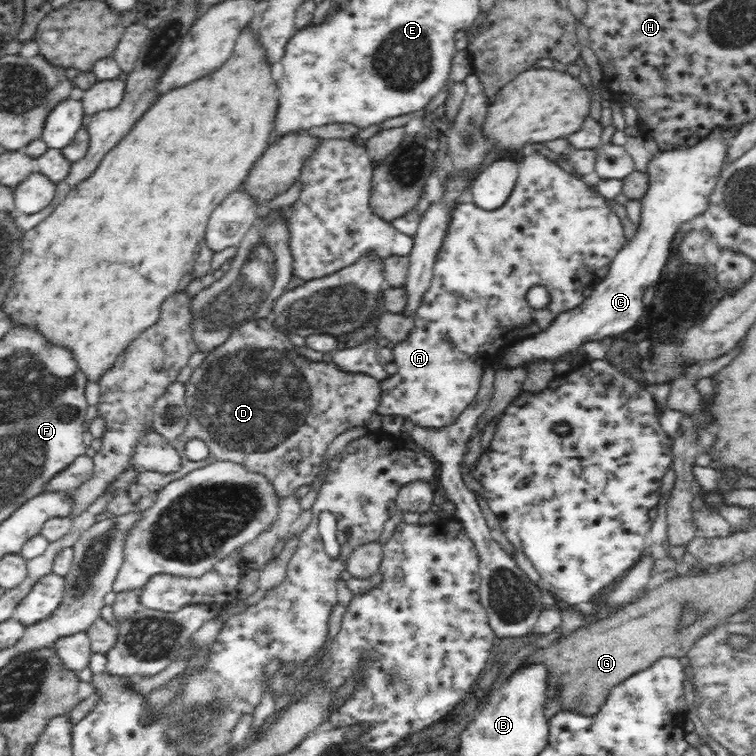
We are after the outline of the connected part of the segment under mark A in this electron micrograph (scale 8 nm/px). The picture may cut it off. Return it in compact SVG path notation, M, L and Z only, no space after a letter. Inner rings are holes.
M536 152L530 156L523 155L519 163L519 175L517 176L516 184L511 190L508 198L495 209L484 209L480 205L472 202L458 203L456 208L452 210L452 220L448 226L448 234L444 238L444 243L436 255L433 264L433 275L431 276L430 284L427 286L419 305L413 312L412 320L414 324L410 332L406 335L404 340L397 342L396 346L392 348L394 352L394 362L398 366L397 373L393 374L384 380L380 381L382 387L382 400L376 414L382 416L387 414L398 414L402 418L408 418L417 426L426 428L442 428L450 426L454 420L458 420L459 414L466 408L466 405L476 396L477 390L480 388L480 380L484 370L492 362L502 349L510 346L514 341L522 340L534 333L545 329L550 321L559 313L566 309L577 307L583 301L584 288L592 282L596 282L596 270L604 268L606 264L610 264L613 258L626 246L626 237L624 237L624 226L620 216L616 214L614 206L610 199L607 199L596 188L596 182L593 178L585 176L570 174L566 172L560 162L554 162L546 158L544 154ZM542 285L550 292L552 302L548 308L544 310L536 310L530 308L526 302L526 292L530 290L531 286Z

